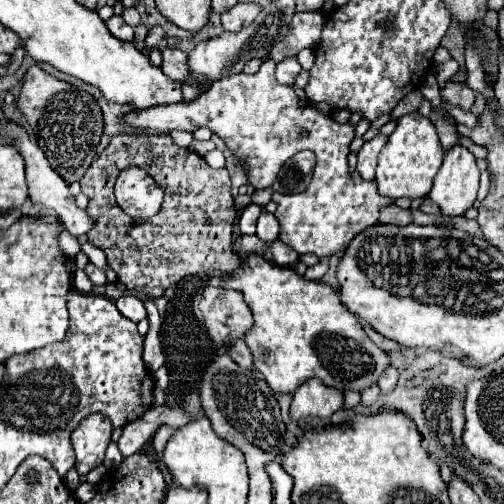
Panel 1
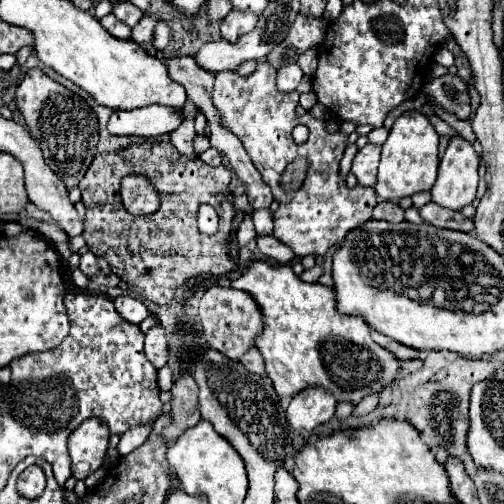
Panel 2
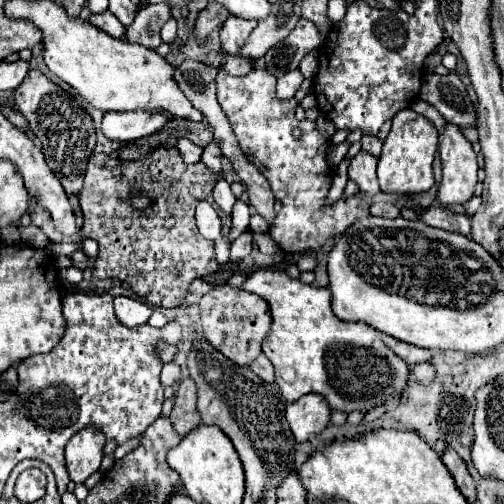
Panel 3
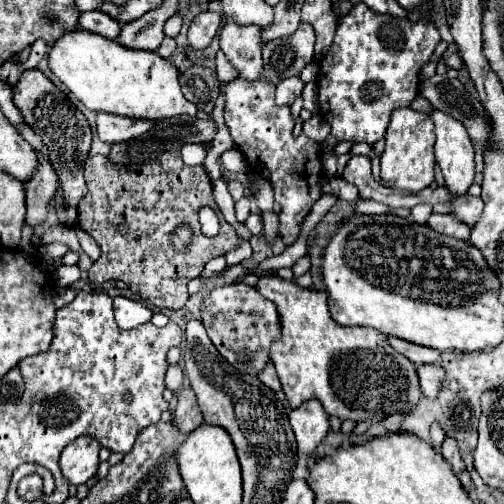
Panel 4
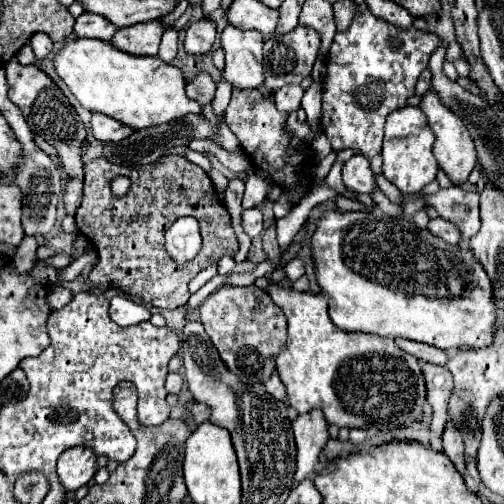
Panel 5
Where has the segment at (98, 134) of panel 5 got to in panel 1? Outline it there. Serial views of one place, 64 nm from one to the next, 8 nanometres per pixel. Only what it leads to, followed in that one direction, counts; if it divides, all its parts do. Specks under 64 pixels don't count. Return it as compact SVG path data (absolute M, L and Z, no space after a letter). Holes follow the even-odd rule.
M264 60L260 70L252 76L236 74L236 76L226 76L224 80L216 80L216 84L212 84L212 88L204 96L196 98L192 104L180 102L180 104L172 104L172 106L152 106L152 108L144 108L144 110L134 110L134 112L120 116L118 124L128 126L132 132L160 132L160 134L168 134L174 128L194 132L196 128L206 126L214 134L218 134L236 156L240 156L242 160L248 162L250 184L254 188L270 188L276 182L276 176L278 176L280 168L284 166L284 162L288 158L292 158L294 154L298 154L300 150L314 152L316 166L314 166L314 172L312 172L312 182L300 194L286 194L284 196L284 194L274 192L272 200L278 204L274 216L278 218L280 240L284 244L294 248L298 254L310 252L310 254L316 254L318 258L328 258L330 254L344 250L348 246L348 242L358 232L366 230L368 226L378 224L378 210L386 204L392 204L392 200L380 196L376 184L364 182L358 176L358 172L350 174L350 170L348 170L348 146L354 138L354 128L350 124L338 124L332 118L320 114L314 108L314 104L300 106L294 88L278 84L278 80L274 78L274 68L276 68L276 64L272 64L272 60ZM300 130L306 130L308 136L300 136Z

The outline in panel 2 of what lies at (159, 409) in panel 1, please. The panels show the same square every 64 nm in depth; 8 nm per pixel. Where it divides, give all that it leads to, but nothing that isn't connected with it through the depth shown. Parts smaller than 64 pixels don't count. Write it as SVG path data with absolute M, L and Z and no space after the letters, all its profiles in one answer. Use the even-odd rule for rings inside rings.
M152 422L146 424L146 426L142 426L142 428L134 428L128 434L124 434L124 438L118 444L118 454L124 456L124 454L130 454L132 450L136 450L148 438L150 428L152 428Z

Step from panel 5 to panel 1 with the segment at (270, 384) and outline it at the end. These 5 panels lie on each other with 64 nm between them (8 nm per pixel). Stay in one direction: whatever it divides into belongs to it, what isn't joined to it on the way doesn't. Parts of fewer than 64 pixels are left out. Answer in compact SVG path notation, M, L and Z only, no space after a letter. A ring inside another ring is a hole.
M238 342L230 352L226 352L234 362L238 362L242 368L248 368L252 370L254 368L254 360L252 360L252 354L250 354L250 348L246 348L246 344Z

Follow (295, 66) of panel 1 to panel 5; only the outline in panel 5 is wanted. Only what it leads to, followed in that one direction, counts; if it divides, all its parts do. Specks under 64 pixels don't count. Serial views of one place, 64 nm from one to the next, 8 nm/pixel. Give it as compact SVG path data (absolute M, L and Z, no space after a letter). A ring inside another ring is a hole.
M288 84L288 86L282 86L282 88L274 94L274 104L276 104L276 108L278 108L280 112L290 114L290 112L296 112L296 110L300 108L302 96L304 96L302 86L298 86L298 84Z

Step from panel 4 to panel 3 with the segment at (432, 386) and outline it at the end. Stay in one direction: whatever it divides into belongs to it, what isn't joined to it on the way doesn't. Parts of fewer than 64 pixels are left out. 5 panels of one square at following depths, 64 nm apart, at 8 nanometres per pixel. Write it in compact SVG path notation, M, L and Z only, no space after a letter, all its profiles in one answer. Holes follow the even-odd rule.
M424 362L424 364L414 366L414 368L412 368L412 374L414 374L414 378L416 378L418 382L422 382L424 386L428 386L428 384L432 384L432 380L436 378L436 368L432 368L430 362Z

